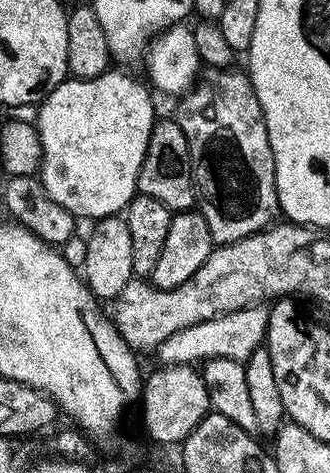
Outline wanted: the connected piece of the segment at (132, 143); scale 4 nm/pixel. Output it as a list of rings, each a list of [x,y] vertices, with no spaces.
[[[108,69],[92,79],[68,77],[47,94],[39,108],[37,126],[43,146],[43,187],[57,205],[65,205],[65,209],[80,220],[98,221],[118,216],[135,198],[139,170],[145,161],[151,130],[157,122],[148,84],[138,83],[133,76],[115,70]]]

